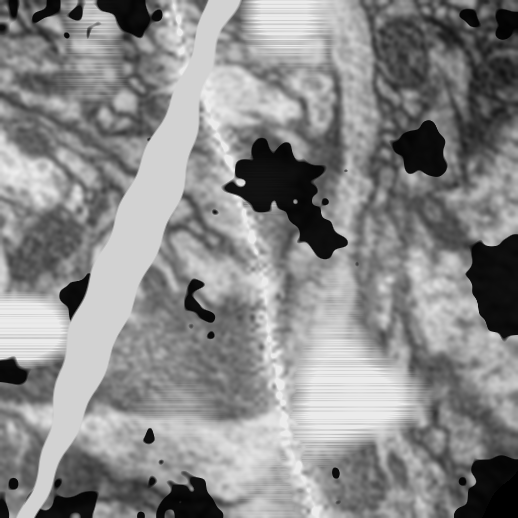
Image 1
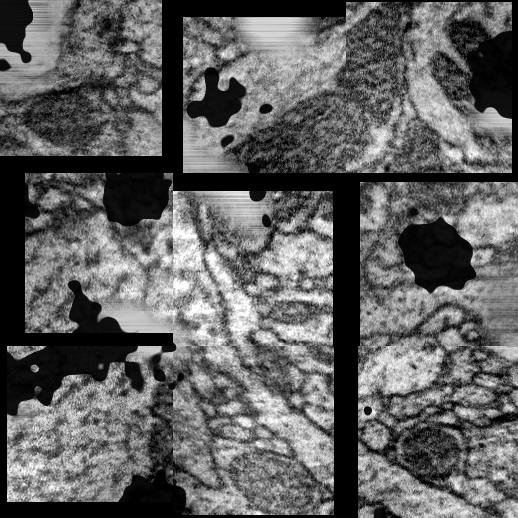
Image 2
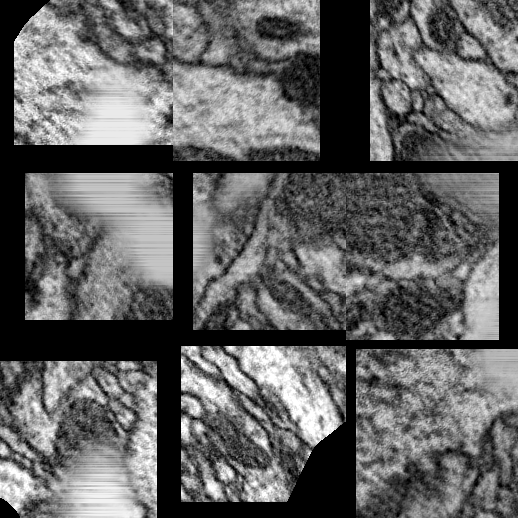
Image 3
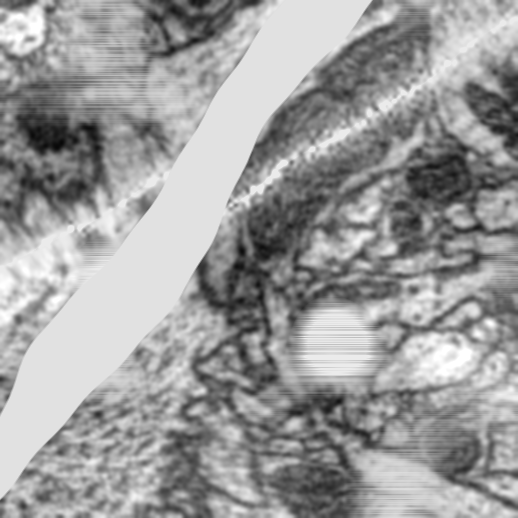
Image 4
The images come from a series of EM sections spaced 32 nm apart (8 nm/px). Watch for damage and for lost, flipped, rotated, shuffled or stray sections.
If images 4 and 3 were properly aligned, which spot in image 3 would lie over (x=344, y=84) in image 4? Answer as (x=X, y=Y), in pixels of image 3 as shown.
(x=435, y=187)

